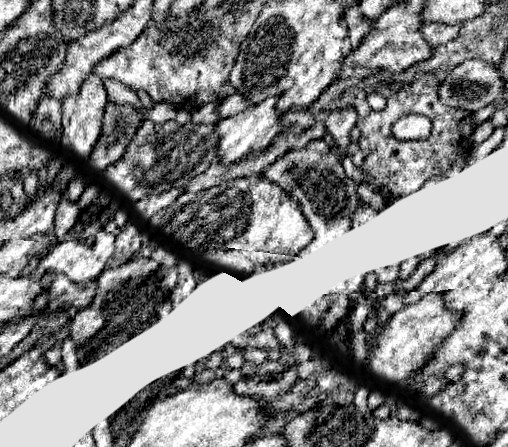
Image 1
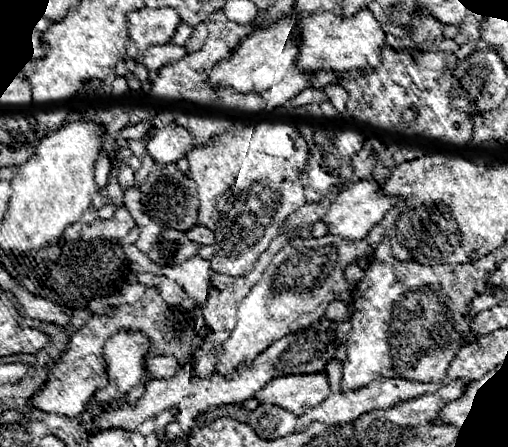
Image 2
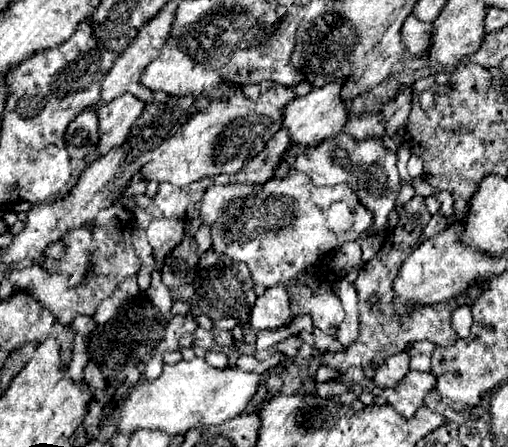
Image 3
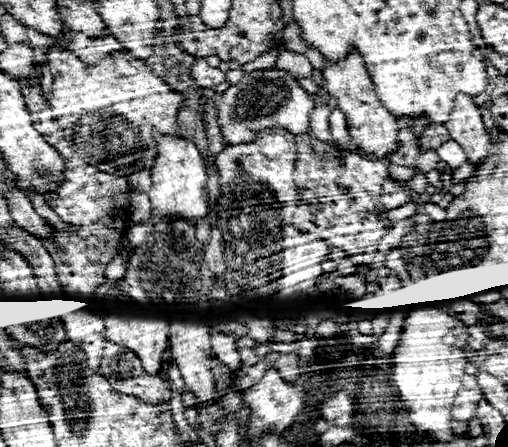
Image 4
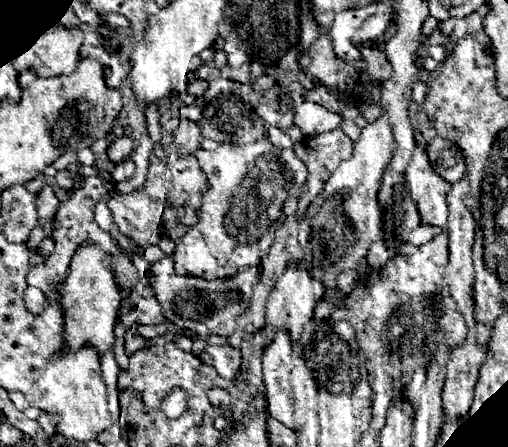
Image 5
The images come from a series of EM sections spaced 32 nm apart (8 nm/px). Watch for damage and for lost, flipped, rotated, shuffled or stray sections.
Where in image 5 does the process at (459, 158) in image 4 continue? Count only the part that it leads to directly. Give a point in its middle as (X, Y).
(45, 204)

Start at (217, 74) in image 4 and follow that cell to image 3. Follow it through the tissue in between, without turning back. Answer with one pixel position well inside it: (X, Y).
(397, 113)

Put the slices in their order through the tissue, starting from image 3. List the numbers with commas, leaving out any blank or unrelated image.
3, 2, 5, 1, 4

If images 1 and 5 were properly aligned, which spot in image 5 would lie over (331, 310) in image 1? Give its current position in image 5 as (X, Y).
(174, 221)

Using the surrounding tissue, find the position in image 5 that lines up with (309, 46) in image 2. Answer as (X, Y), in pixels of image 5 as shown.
(74, 368)

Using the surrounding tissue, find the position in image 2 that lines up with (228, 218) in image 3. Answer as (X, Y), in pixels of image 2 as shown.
(230, 244)

